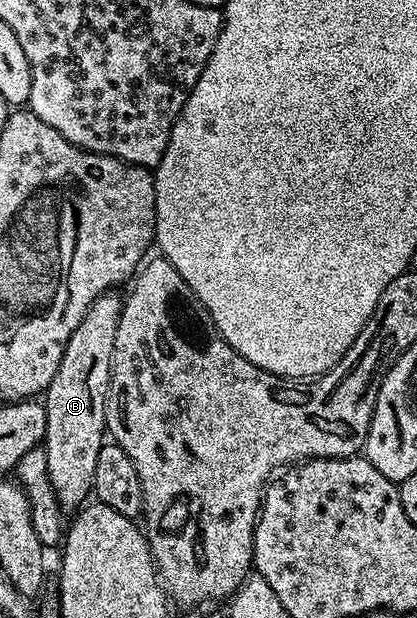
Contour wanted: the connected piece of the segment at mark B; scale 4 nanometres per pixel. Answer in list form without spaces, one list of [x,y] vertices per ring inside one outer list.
[[[116,291],[104,292],[83,314],[83,322],[75,326],[75,334],[67,342],[63,350],[63,358],[59,362],[59,370],[55,370],[55,378],[51,378],[48,388],[43,393],[45,406],[45,439],[43,447],[47,454],[47,478],[51,478],[51,486],[55,490],[55,498],[62,509],[77,510],[90,499],[95,482],[95,461],[99,458],[99,450],[107,442],[105,426],[105,403],[109,397],[109,379],[111,378],[111,362],[115,346],[115,330],[121,317],[122,297]]]

